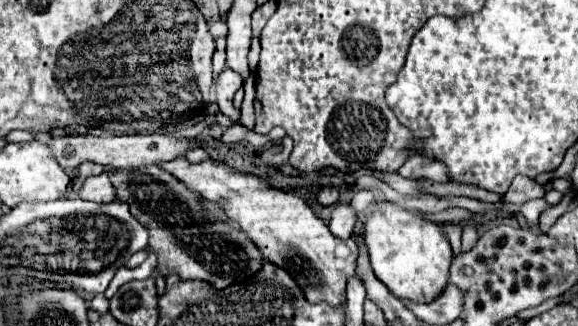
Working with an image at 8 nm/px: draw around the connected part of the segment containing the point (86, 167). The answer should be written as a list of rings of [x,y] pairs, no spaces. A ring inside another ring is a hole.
[[[84,162],[78,167],[79,175],[78,177],[73,181],[73,190],[77,194],[79,193],[80,187],[82,183],[85,181],[86,178],[94,175],[94,174],[100,174],[104,172],[105,168],[102,165],[95,164],[93,162]]]

